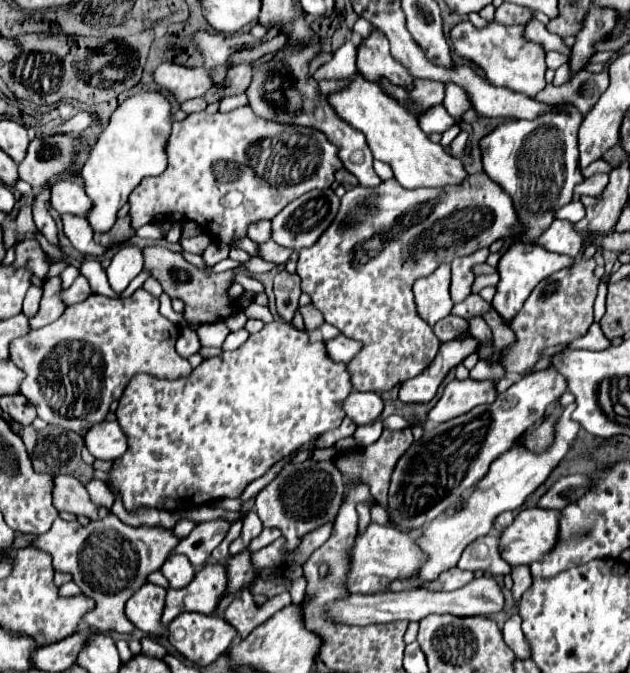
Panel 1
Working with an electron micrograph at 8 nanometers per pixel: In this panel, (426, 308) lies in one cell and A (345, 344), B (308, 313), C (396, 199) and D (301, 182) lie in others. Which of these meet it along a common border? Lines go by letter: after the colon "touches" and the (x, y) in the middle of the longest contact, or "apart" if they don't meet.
A: apart
B: apart
C: touches (413, 293)
D: apart

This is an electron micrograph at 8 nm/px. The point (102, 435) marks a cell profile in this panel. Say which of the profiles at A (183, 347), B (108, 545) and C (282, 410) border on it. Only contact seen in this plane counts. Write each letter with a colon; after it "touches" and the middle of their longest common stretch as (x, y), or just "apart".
A: apart
B: apart
C: touches (126, 439)

